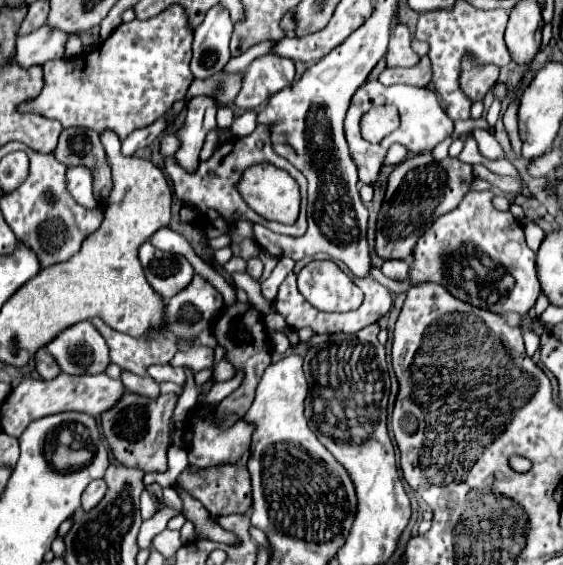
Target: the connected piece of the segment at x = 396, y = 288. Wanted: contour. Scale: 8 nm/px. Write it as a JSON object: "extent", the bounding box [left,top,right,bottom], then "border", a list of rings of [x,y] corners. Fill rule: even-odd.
{"extent":[373,269,410,295],"border":[[[373,269],[373,277],[375,277],[383,286],[387,287],[391,293],[396,295],[406,293],[410,288],[408,279],[402,282],[391,280],[385,277],[379,269]]]}

